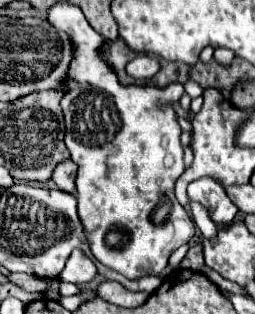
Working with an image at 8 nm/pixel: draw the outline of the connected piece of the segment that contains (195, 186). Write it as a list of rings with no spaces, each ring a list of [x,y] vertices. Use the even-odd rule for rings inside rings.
[[[199,178],[191,182],[187,188],[187,194],[191,200],[201,202],[209,210],[217,226],[233,222],[237,214],[237,206],[229,200],[229,196],[225,194],[225,188],[215,178]]]

